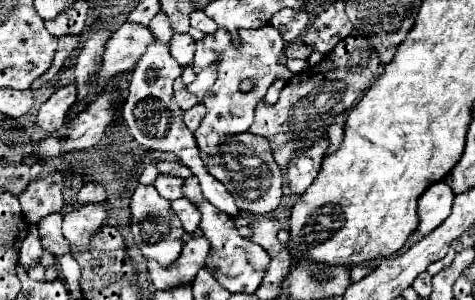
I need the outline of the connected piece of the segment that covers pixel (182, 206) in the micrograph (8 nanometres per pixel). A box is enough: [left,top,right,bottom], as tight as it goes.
[172,198,200,232]

